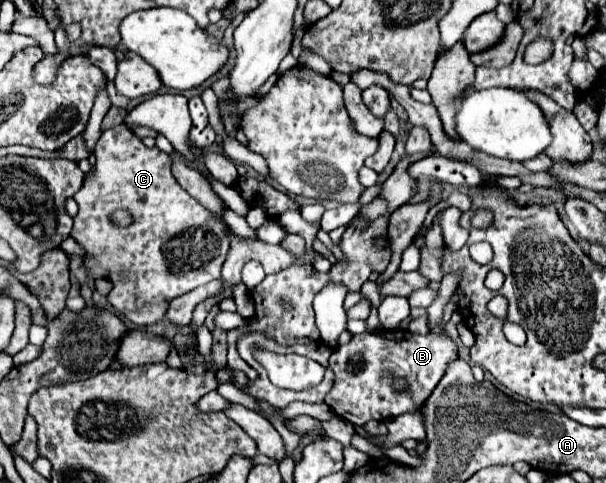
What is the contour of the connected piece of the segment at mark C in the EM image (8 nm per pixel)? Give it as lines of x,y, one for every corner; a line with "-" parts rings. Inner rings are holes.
120,124
110,130
104,130
102,138
96,144
96,168
86,174
84,186
74,196
80,206
80,212
74,218
72,236
88,252
84,264
94,278
112,280
114,288
108,294
108,302
134,326
150,326
156,320
162,320
166,316
170,300
220,278
220,270
230,248
224,220
220,220
198,200
194,200
174,180
170,166
172,164
168,154
158,148
146,148
136,134
132,134
124,124
-
120,208
128,210
134,218
134,222
126,228
114,226
110,222
110,214

